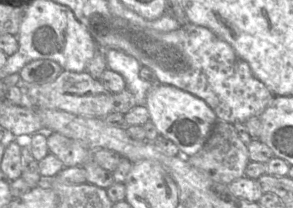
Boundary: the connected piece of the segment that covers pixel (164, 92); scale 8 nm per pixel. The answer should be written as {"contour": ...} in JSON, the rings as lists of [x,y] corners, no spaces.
{"contour":[[[166,84],[153,85],[146,95],[145,107],[159,134],[171,140],[184,157],[190,157],[201,150],[218,120],[215,112],[204,100]]]}

